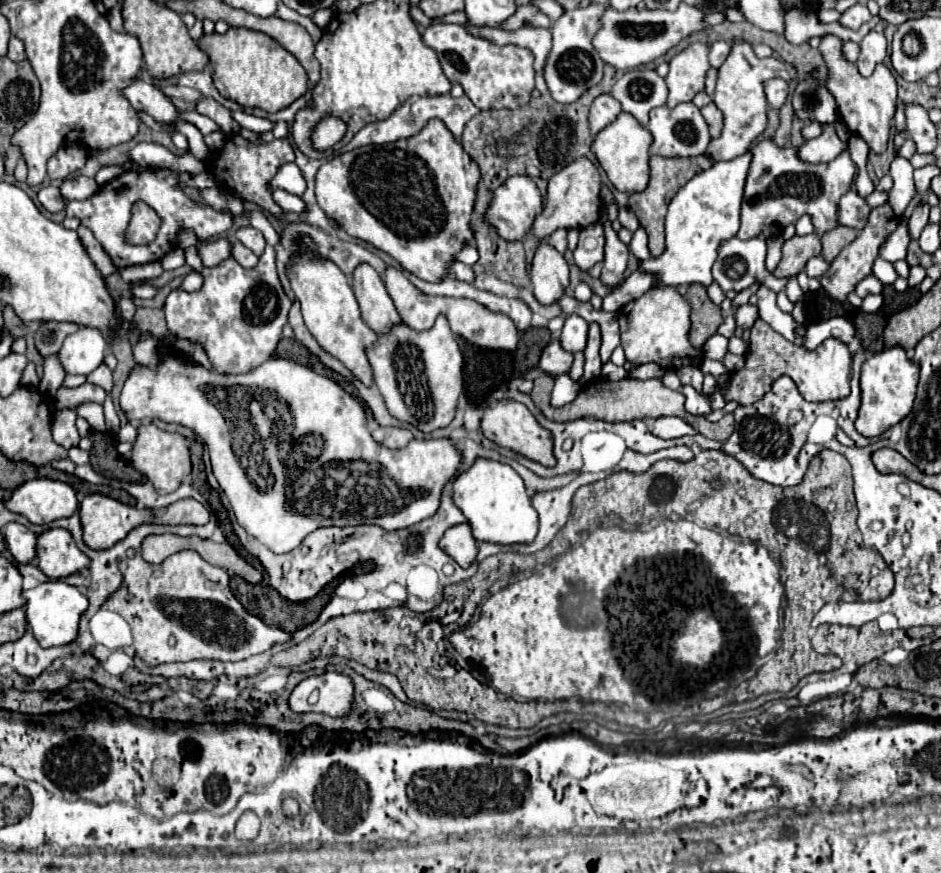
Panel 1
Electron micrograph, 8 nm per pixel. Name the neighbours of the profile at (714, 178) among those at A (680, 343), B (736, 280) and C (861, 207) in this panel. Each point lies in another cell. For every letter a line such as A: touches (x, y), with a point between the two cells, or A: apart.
A: touches (665, 285)
B: touches (717, 255)
C: apart

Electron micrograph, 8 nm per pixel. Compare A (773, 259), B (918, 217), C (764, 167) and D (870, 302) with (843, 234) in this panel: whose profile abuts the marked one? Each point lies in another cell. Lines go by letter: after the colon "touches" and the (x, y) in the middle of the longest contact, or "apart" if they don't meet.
A: apart
B: apart
C: touches (829, 229)
D: apart

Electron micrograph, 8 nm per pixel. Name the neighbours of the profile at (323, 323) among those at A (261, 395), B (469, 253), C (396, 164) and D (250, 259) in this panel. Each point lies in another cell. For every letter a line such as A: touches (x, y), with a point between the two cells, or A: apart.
A: apart
B: apart
C: apart
D: apart

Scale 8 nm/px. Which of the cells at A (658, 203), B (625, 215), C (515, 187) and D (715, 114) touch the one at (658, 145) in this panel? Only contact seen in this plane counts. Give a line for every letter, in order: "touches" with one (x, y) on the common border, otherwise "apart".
A: touches (677, 156)
B: apart
C: apart
D: touches (706, 123)

